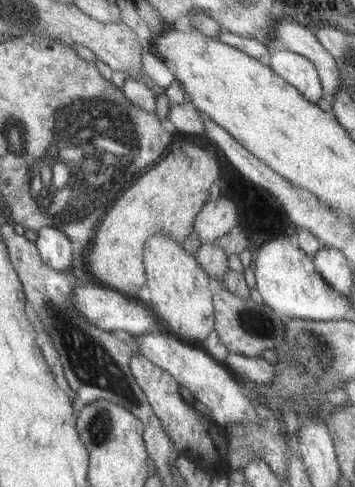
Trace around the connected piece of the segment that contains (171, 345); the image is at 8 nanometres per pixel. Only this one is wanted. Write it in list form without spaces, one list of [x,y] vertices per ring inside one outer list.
[[[113,331],[113,334],[116,335],[117,337],[120,337],[122,339],[126,339],[126,337],[134,337],[136,339],[136,345],[138,345],[138,352],[142,355],[145,356],[148,360],[152,361],[153,364],[156,364],[159,368],[162,368],[163,370],[166,370],[175,380],[178,382],[178,385],[185,386],[192,394],[193,397],[196,400],[197,406],[202,408],[206,415],[210,418],[210,422],[214,423],[217,425],[219,428],[227,428],[227,425],[230,422],[236,422],[236,424],[243,424],[244,422],[256,422],[258,424],[258,413],[256,413],[256,407],[252,405],[252,401],[250,401],[250,398],[244,394],[242,391],[243,388],[243,383],[239,378],[236,378],[234,374],[224,365],[223,362],[217,361],[210,355],[207,351],[205,350],[199,350],[196,348],[191,348],[190,346],[186,346],[186,344],[182,344],[180,342],[179,338],[176,338],[174,336],[171,336],[170,334],[164,333],[164,332],[150,332],[150,334],[142,334],[142,336],[131,336],[130,334],[127,334],[124,331]]]

